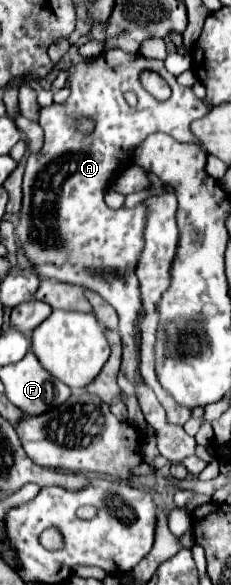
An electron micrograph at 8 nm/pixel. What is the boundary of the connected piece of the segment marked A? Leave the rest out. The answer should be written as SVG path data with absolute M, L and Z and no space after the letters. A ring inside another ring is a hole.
M106 50L98 56L84 58L82 62L74 64L68 70L68 86L70 86L70 96L68 100L58 106L52 104L50 108L40 110L40 126L44 130L44 146L38 154L28 156L26 160L26 172L24 172L24 200L22 200L22 210L20 210L20 220L16 224L16 236L20 242L20 248L26 252L30 262L34 264L34 270L40 278L54 278L58 282L68 282L76 284L82 288L90 288L98 292L108 304L114 306L114 310L120 316L120 336L124 344L124 358L122 358L122 368L126 376L132 382L142 380L138 372L138 358L134 354L134 322L138 318L138 312L142 308L142 298L140 298L140 286L138 278L134 274L140 252L142 252L142 230L144 230L144 220L146 220L146 208L140 204L136 208L120 208L112 210L104 202L104 192L112 184L112 180L132 164L132 150L148 136L154 132L166 132L178 142L190 142L198 144L198 140L190 132L190 122L196 118L202 118L208 112L208 104L192 94L190 88L180 86L176 78L164 68L162 60L156 58L146 58L142 54L126 54L124 50ZM142 70L154 70L166 78L168 86L172 88L172 96L164 102L158 102L154 96L150 96L142 86L140 86L140 72ZM132 90L138 96L138 104L130 106L124 98L124 92ZM78 116L90 116L94 118L96 126L94 132L84 136L74 130L72 120Z

